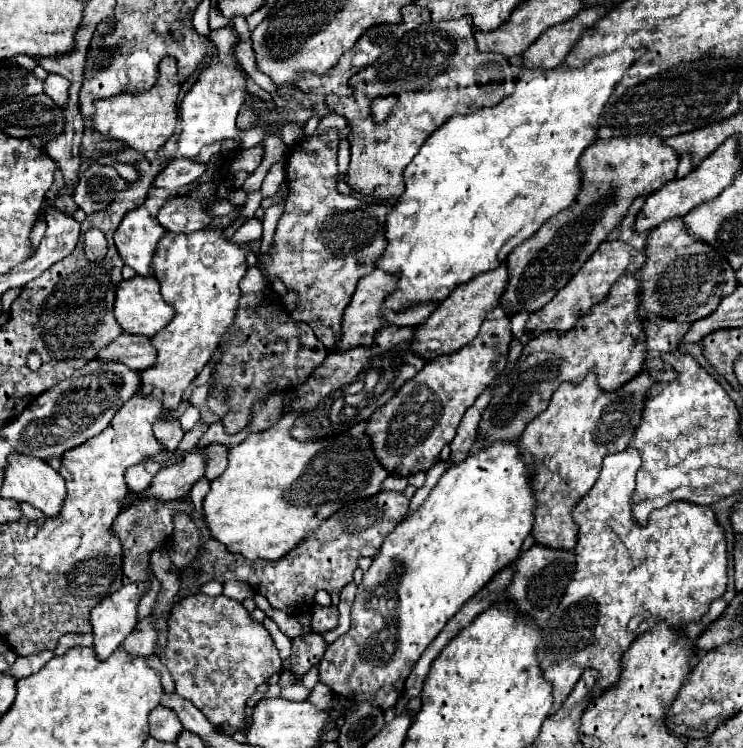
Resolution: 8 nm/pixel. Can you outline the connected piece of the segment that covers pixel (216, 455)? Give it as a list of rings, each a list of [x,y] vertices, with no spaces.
[[[210,445],[205,451],[206,471],[205,476],[208,480],[213,480],[225,471],[228,461],[228,449],[224,445]]]

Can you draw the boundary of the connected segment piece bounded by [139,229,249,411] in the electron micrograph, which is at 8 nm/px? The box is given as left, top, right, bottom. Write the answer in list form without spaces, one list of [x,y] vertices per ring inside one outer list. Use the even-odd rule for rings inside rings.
[[[201,229],[189,235],[163,235],[161,243],[157,243],[157,255],[153,257],[153,277],[161,283],[163,299],[175,307],[175,319],[163,327],[161,333],[151,337],[157,361],[145,371],[139,371],[139,395],[147,397],[155,387],[159,387],[163,391],[161,401],[169,411],[181,403],[183,391],[201,373],[203,365],[209,363],[219,339],[233,323],[241,297],[239,281],[247,271],[247,253],[249,249],[227,241],[221,231],[213,229]]]

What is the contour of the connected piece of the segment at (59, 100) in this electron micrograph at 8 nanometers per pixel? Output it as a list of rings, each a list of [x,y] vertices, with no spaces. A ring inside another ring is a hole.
[[[49,75],[45,79],[45,95],[49,95],[59,107],[67,107],[67,101],[69,101],[69,81],[61,75]]]

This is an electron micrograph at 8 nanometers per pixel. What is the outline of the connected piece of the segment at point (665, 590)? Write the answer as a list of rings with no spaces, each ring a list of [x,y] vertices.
[[[635,449],[607,455],[603,469],[591,491],[573,509],[573,521],[579,525],[577,547],[575,547],[575,575],[565,589],[557,615],[543,627],[543,639],[539,643],[539,667],[545,679],[553,685],[553,707],[555,713],[567,695],[573,691],[585,669],[599,671],[599,683],[615,685],[619,679],[621,655],[629,645],[665,621],[671,629],[681,629],[687,623],[697,623],[709,611],[711,601],[723,597],[727,585],[727,545],[723,529],[719,527],[715,513],[709,507],[693,505],[687,501],[675,501],[663,509],[653,511],[645,527],[631,519],[631,491],[635,489],[635,473],[641,467],[641,457]]]

